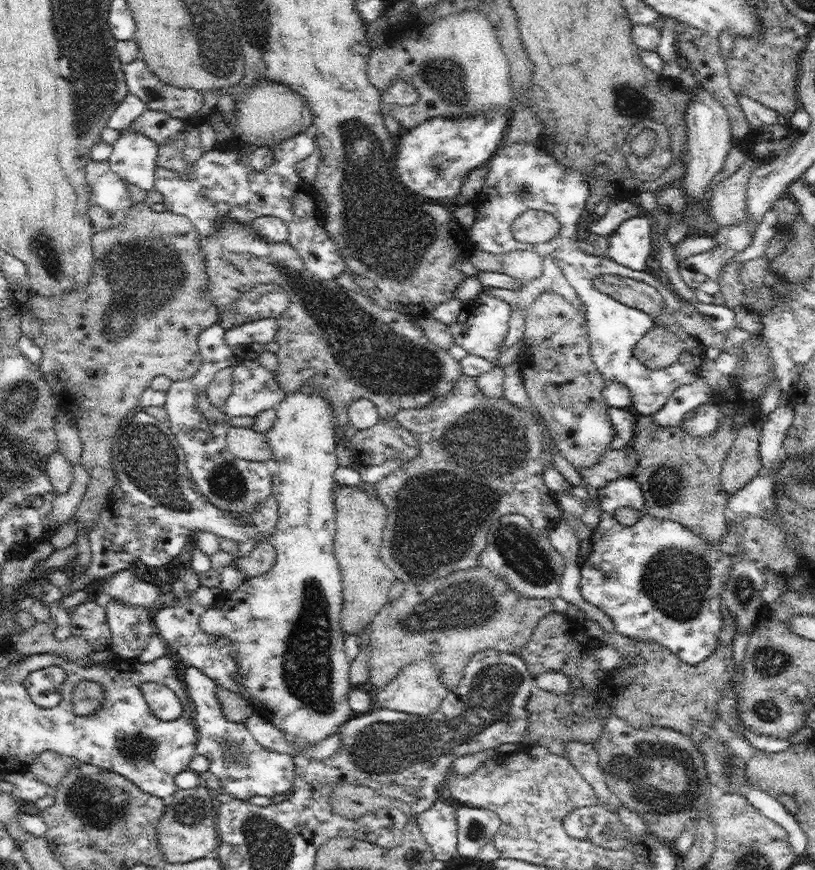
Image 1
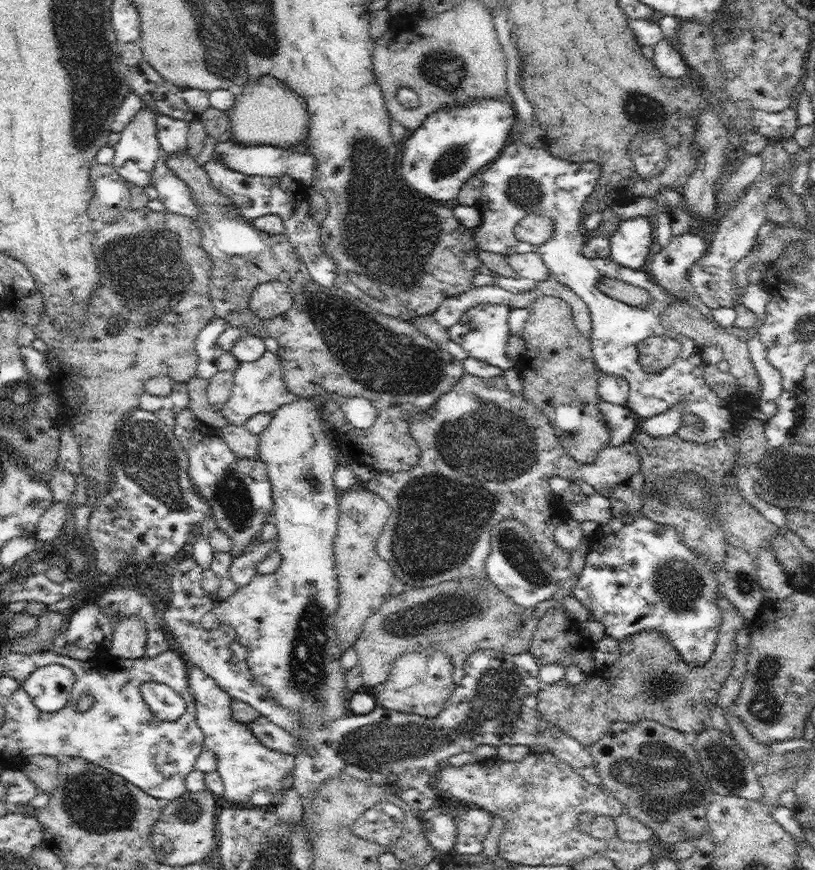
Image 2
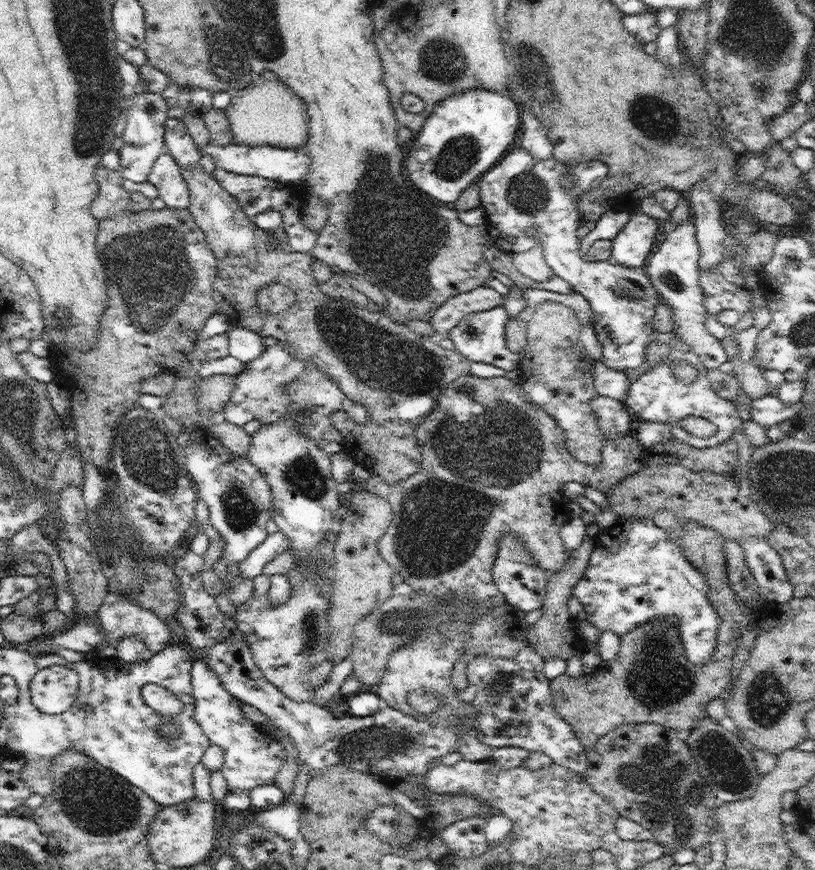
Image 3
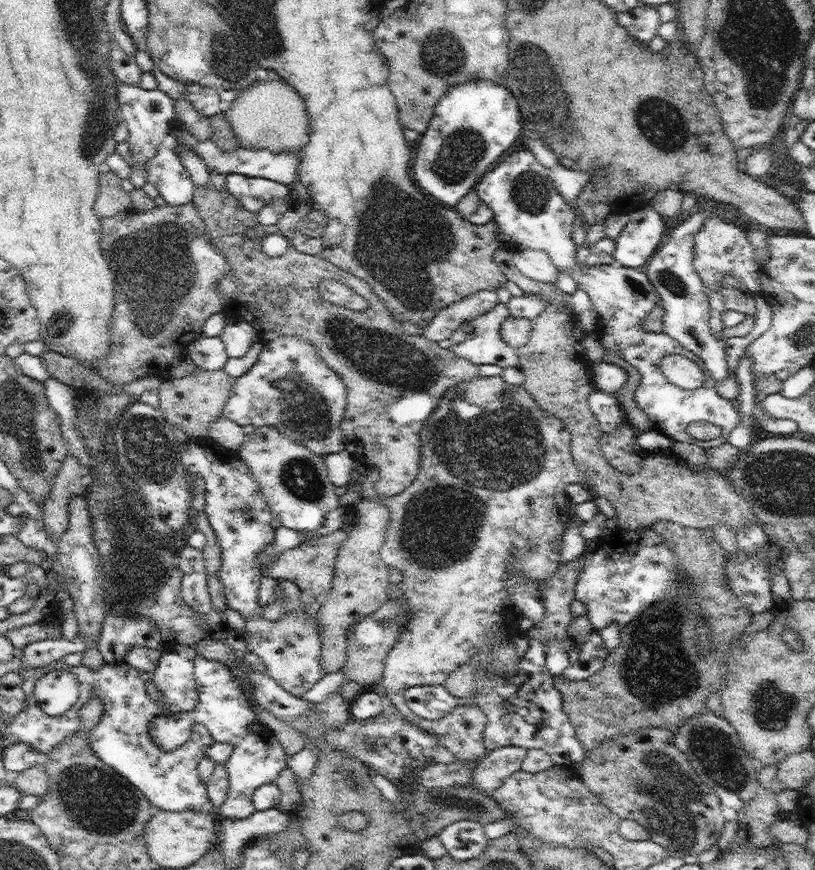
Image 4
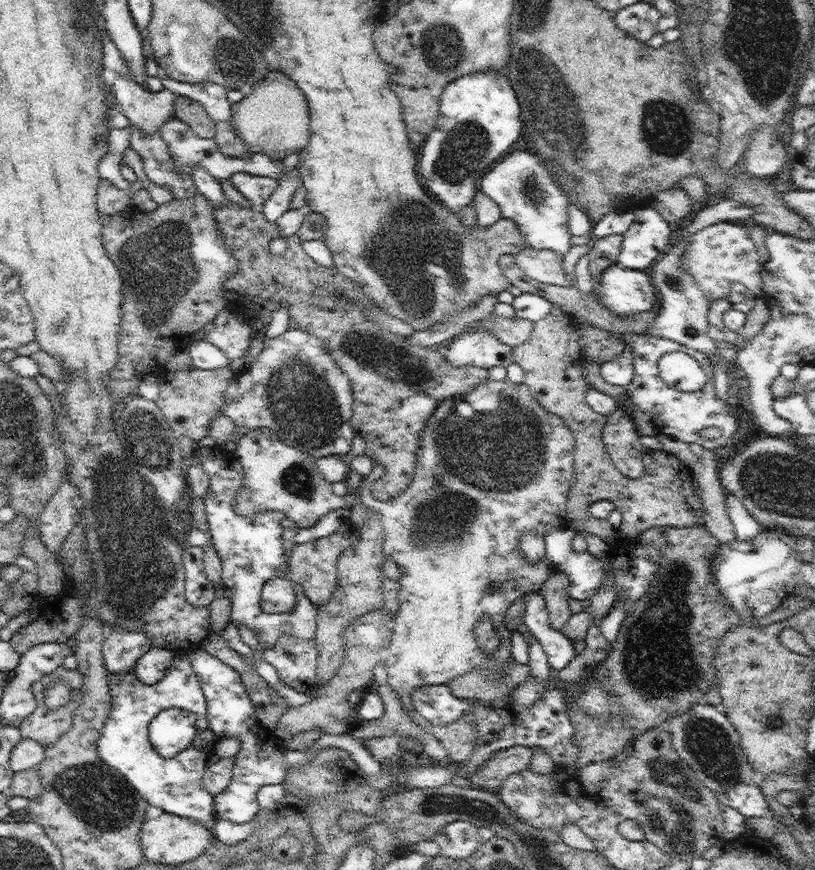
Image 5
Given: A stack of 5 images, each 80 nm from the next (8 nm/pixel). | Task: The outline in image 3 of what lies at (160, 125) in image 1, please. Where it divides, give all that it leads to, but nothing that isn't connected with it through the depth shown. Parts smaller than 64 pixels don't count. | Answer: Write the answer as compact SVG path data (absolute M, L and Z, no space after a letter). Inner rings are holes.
M169 117L166 119L165 143L166 151L170 153L178 166L183 170L200 166L201 151L195 145L193 138L186 132L185 124L181 119Z

